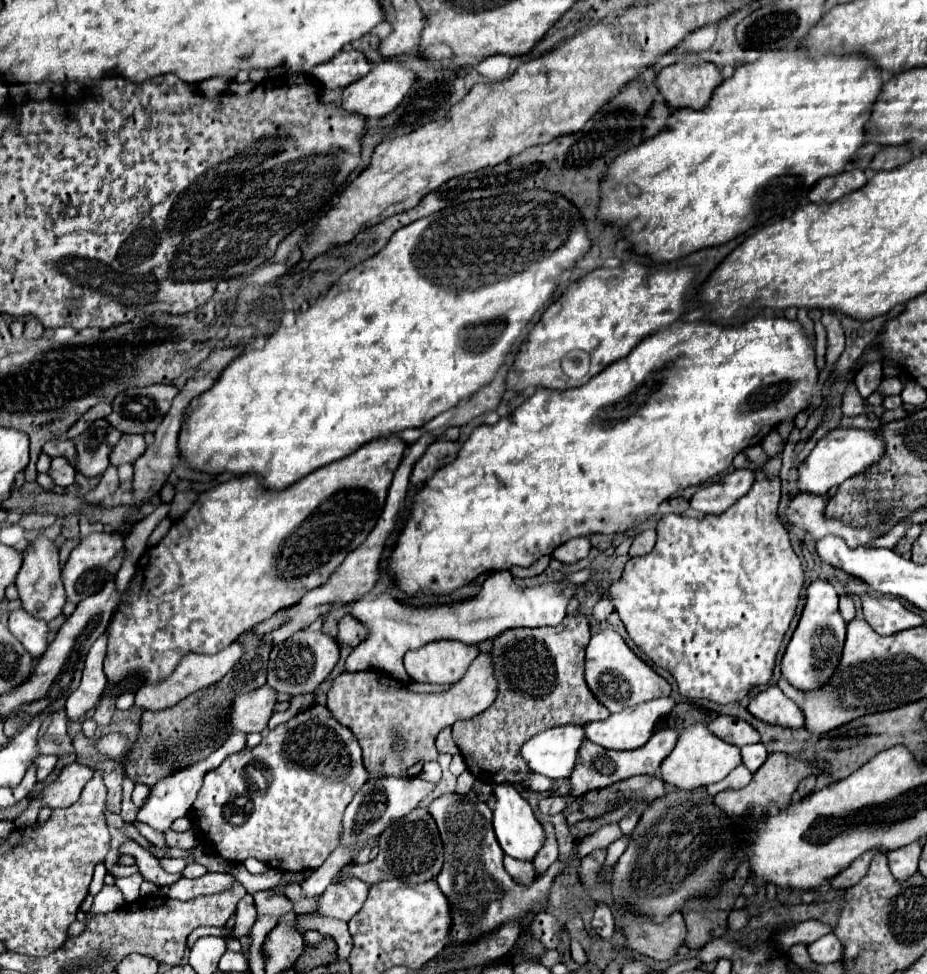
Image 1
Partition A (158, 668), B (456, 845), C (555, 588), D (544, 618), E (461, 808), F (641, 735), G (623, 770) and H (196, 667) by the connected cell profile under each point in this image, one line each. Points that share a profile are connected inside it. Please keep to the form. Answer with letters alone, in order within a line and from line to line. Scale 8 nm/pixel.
A
B E
C D
F
G
H

